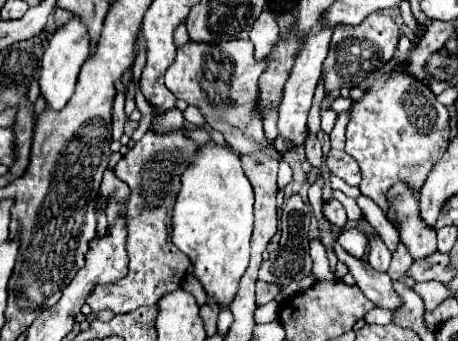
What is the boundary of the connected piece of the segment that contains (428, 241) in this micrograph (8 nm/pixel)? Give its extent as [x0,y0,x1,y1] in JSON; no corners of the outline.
[392,183,436,259]

